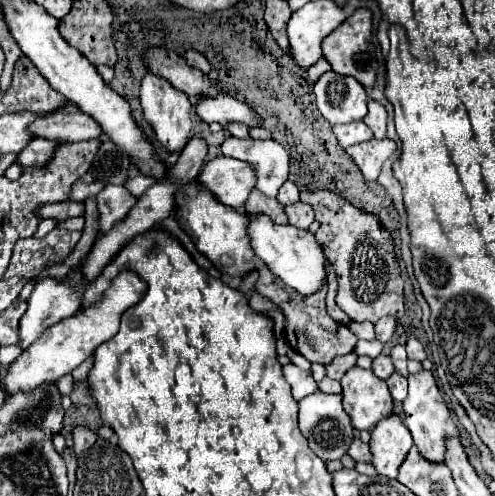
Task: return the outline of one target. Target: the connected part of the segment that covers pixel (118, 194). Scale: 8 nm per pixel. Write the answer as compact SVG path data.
M107 184L99 194L97 194L97 204L99 204L99 226L101 226L101 234L105 234L113 224L117 224L127 212L129 208L135 204L137 198L133 198L125 186L113 186Z

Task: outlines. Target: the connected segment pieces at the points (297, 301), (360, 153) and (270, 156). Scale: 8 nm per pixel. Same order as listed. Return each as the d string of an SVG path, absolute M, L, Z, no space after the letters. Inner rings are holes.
M259 266L259 280L257 280L255 288L257 288L257 294L261 294L263 298L271 300L275 306L281 308L281 312L285 316L287 344L295 352L305 356L311 364L327 366L337 356L345 356L345 354L353 352L353 348L357 344L355 334L347 326L335 322L325 310L325 294L327 294L327 290L321 290L321 292L309 296L309 298L303 298L303 296L295 294L295 290L285 286L279 278L275 278L275 274L267 266Z
M389 138L383 140L369 140L363 144L355 144L351 148L347 148L347 154L355 160L355 164L359 166L359 170L363 172L363 176L367 178L367 182L375 182L383 162L397 150L397 144Z
M229 136L221 144L221 152L223 156L251 164L257 176L256 187L265 196L277 196L277 190L289 176L289 154L275 140L241 140Z

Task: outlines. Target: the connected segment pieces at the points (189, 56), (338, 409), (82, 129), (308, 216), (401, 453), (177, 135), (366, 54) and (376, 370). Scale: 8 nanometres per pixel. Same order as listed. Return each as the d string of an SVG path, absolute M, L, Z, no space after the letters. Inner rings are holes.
M189 50L189 52L185 52L185 54L183 54L183 58L187 60L187 64L189 64L189 66L193 66L193 68L201 70L203 74L209 74L211 66L209 66L209 62L205 60L205 56L203 56L203 54L199 54L199 52L193 52L193 50Z
M317 390L315 394L303 398L299 402L299 430L307 438L309 448L325 462L339 460L341 456L345 456L349 444L353 442L353 426L343 410L341 394L323 394Z
M67 102L55 114L45 114L43 118L37 118L31 130L41 138L57 142L81 142L103 136L103 128L95 120L91 120L91 116L81 112L73 102Z
M297 202L293 206L287 206L285 208L285 214L287 214L287 224L295 226L295 228L309 228L311 222L315 220L313 216L313 208L305 202Z
M391 414L389 418L383 418L371 432L371 464L381 476L397 478L397 470L403 464L403 458L407 456L411 446L411 432L405 428L399 416Z
M145 74L141 82L141 108L145 120L151 124L157 142L167 150L167 152L179 152L187 146L189 142L189 132L191 132L191 102L187 94L175 90L165 78L159 78L155 74Z
M367 8L355 10L339 28L335 28L325 40L323 40L323 58L331 64L331 70L343 76L357 78L365 88L371 88L375 82L375 74L379 68L379 54L375 52L375 46L371 42L371 30L373 30L373 14Z
M377 356L375 360L373 360L373 374L377 376L377 378L381 378L381 380L385 380L385 378L389 378L391 374L393 374L393 362L391 362L391 358L389 356Z

